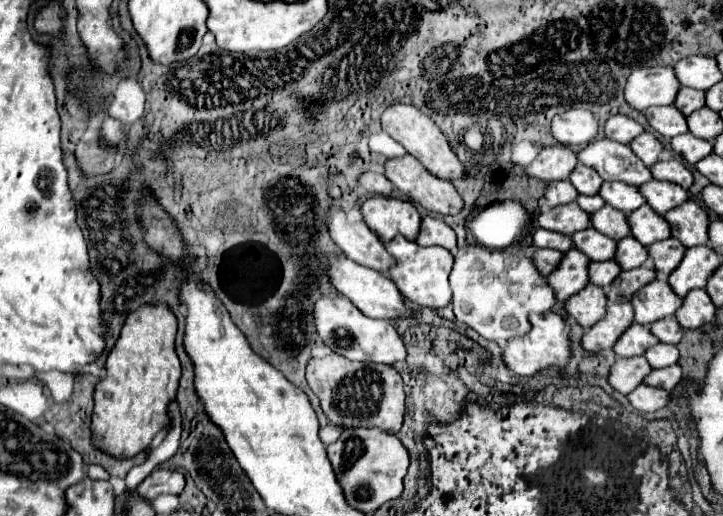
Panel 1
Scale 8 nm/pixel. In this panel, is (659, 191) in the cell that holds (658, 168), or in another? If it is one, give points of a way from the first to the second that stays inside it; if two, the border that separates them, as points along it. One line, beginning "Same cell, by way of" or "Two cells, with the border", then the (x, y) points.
Two cells, with the border (652, 179), (668, 183), (672, 182), (673, 184), (677, 184), (677, 186), (680, 186), (681, 188), (684, 188), (687, 191)

